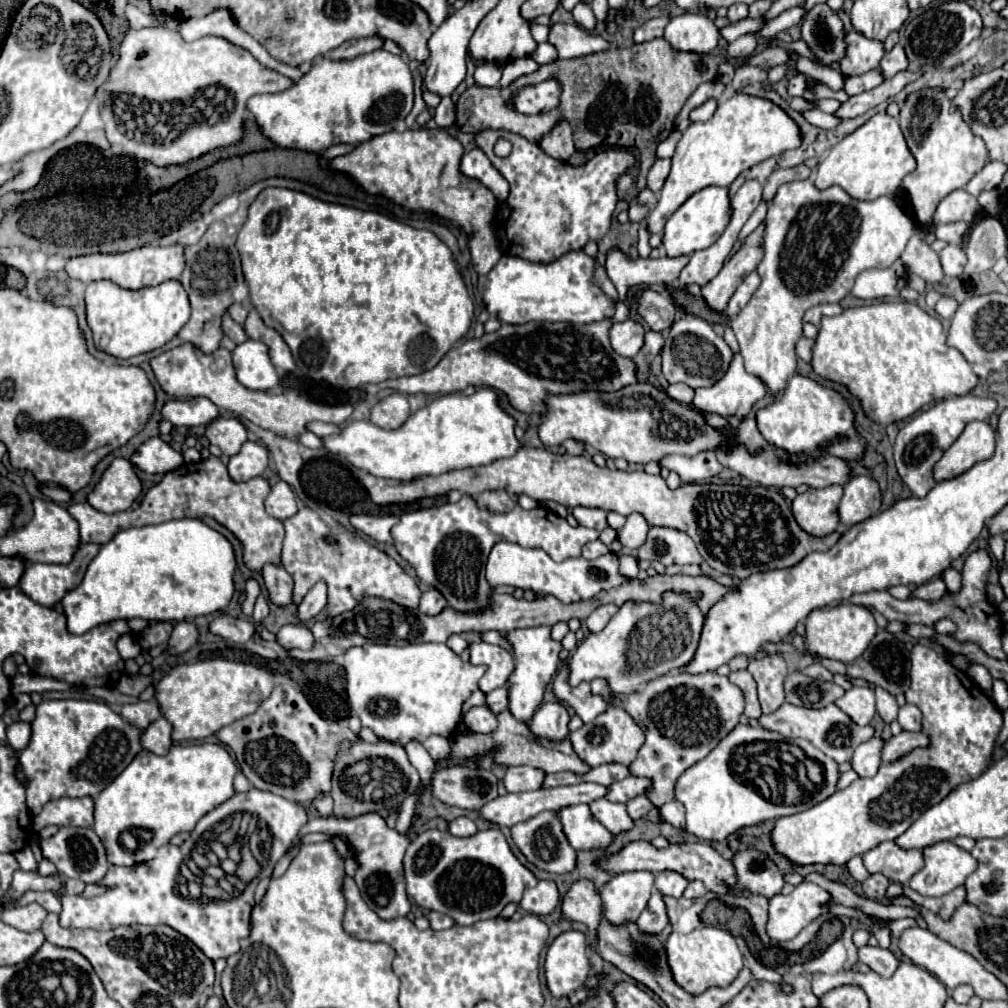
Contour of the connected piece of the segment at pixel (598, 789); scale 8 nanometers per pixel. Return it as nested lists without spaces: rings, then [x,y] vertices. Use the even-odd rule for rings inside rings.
[[[578,783],[578,785],[566,785],[566,787],[508,793],[504,797],[496,797],[494,801],[486,803],[482,807],[482,817],[492,821],[492,823],[496,823],[496,825],[502,825],[502,827],[514,827],[516,823],[528,821],[528,819],[536,817],[538,813],[542,813],[546,809],[564,809],[564,807],[578,805],[578,803],[592,803],[592,801],[602,799],[606,795],[608,795],[608,787],[606,785],[598,785],[598,783]]]

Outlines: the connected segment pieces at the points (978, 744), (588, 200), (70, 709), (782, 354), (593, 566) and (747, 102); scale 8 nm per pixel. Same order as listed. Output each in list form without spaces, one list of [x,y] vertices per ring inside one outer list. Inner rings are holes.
[[[914,645],[912,655],[912,669],[910,669],[910,689],[906,691],[906,701],[916,705],[924,719],[922,731],[932,737],[932,745],[928,749],[914,749],[910,755],[880,765],[876,777],[872,779],[858,779],[850,787],[836,791],[826,801],[810,807],[808,811],[796,813],[792,817],[780,817],[772,829],[772,845],[776,853],[786,857],[794,865],[844,865],[854,855],[864,855],[872,847],[880,845],[882,841],[898,839],[928,807],[940,803],[954,787],[966,783],[968,779],[976,779],[988,767],[994,741],[1002,729],[1002,715],[1000,709],[986,697],[980,687],[958,667],[948,663],[940,653],[926,645]]]
[[[480,131],[476,143],[510,183],[510,197],[498,207],[494,217],[502,253],[528,261],[552,261],[568,251],[580,251],[590,239],[600,241],[606,235],[618,203],[616,179],[634,163],[634,157],[627,150],[608,147],[596,153],[586,165],[572,167],[552,159],[538,145],[510,131]],[[498,139],[508,139],[512,143],[512,153],[508,157],[498,157],[494,153]]]
[[[52,699],[42,701],[36,707],[36,719],[32,721],[32,737],[24,751],[20,751],[20,765],[28,779],[26,801],[32,815],[38,815],[42,807],[60,797],[96,797],[132,759],[142,751],[140,729],[132,727],[106,703],[94,699]]]
[[[810,179],[780,185],[776,195],[768,201],[764,223],[764,257],[756,269],[762,283],[740,315],[730,321],[730,327],[740,343],[746,371],[758,375],[770,391],[778,393],[786,387],[788,377],[796,369],[796,343],[802,337],[804,313],[820,303],[840,303],[852,291],[852,283],[856,281],[858,273],[872,267],[892,267],[892,263],[902,255],[908,239],[914,235],[916,225],[890,197],[858,201],[838,185],[816,189]]]
[[[500,541],[494,545],[494,549],[488,557],[486,579],[492,587],[512,585],[512,587],[530,589],[530,591],[542,593],[542,595],[554,595],[562,603],[576,603],[576,601],[584,601],[584,599],[592,599],[592,595],[598,595],[604,589],[612,589],[620,583],[632,581],[630,577],[622,575],[618,567],[620,567],[620,559],[612,551],[608,555],[602,555],[592,561],[588,561],[584,557],[574,557],[574,559],[556,563],[542,549],[524,549],[516,543]]]
[[[734,93],[728,101],[718,103],[712,119],[706,123],[690,123],[682,133],[672,157],[670,175],[660,193],[662,199],[658,199],[654,209],[648,213],[648,231],[662,233],[670,215],[700,189],[710,185],[728,187],[742,171],[748,171],[770,157],[798,147],[800,127],[782,107],[764,97]]]

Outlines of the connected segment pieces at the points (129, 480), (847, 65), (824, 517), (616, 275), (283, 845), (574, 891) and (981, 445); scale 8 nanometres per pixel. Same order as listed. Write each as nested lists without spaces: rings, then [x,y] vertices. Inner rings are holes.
[[[114,459],[104,471],[100,483],[88,495],[88,503],[102,513],[120,513],[130,509],[142,491],[142,481],[128,459]]]
[[[850,31],[846,33],[844,43],[848,43],[848,51],[844,53],[844,59],[840,61],[844,77],[862,75],[866,71],[880,67],[880,59],[884,57],[882,41],[874,41],[860,35],[858,31]]]
[[[842,485],[808,489],[806,493],[798,495],[792,501],[792,515],[806,533],[824,537],[838,529],[840,497],[842,497]]]
[[[612,249],[606,259],[606,273],[616,285],[620,293],[620,301],[626,301],[626,295],[632,287],[638,285],[652,285],[652,283],[666,283],[674,285],[680,277],[680,271],[688,265],[686,257],[658,257],[658,259],[642,259],[628,261],[618,249]]]
[[[250,789],[248,793],[236,793],[230,801],[232,801],[232,803],[240,803],[240,811],[242,811],[242,813],[248,811],[248,813],[256,815],[258,819],[266,821],[266,825],[268,825],[268,829],[270,829],[270,833],[272,833],[272,847],[270,847],[270,855],[268,855],[266,865],[262,867],[260,877],[270,875],[272,869],[274,869],[274,865],[278,863],[278,859],[288,851],[288,847],[292,845],[292,841],[298,837],[300,827],[302,827],[304,823],[308,823],[308,813],[304,811],[302,805],[298,805],[298,803],[294,803],[294,801],[288,801],[288,799],[280,797],[280,795],[274,795],[274,793],[270,793],[270,791],[260,791],[260,789]]]
[[[576,881],[562,899],[562,917],[582,921],[588,925],[586,943],[590,951],[596,951],[596,927],[600,925],[600,895],[592,881]]]
[[[972,421],[956,443],[944,451],[942,459],[932,467],[932,477],[940,483],[954,479],[968,471],[974,463],[992,457],[994,453],[994,429],[984,421]]]

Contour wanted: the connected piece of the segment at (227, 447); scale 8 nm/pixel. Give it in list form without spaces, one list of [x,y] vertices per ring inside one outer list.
[[[218,417],[212,423],[208,423],[206,437],[212,445],[218,445],[228,457],[236,455],[242,443],[248,439],[244,425],[234,417]]]

